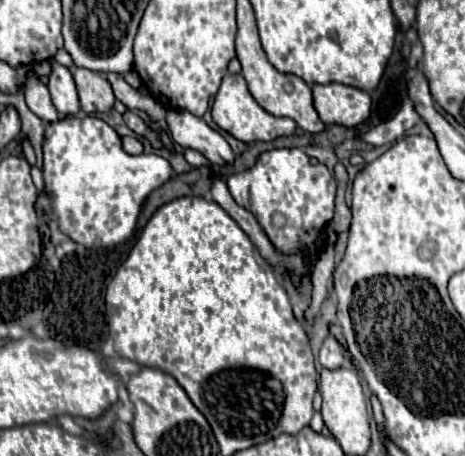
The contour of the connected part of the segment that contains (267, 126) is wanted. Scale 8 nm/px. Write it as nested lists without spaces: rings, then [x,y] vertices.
[[[226,74],[224,76],[224,80],[220,84],[220,90],[216,94],[216,100],[212,104],[212,118],[222,130],[226,130],[236,140],[242,140],[246,144],[272,142],[272,140],[276,140],[280,136],[290,136],[296,130],[294,120],[276,118],[276,116],[268,114],[264,108],[258,106],[258,102],[248,92],[248,86],[246,86],[246,80],[244,80],[242,74]]]

